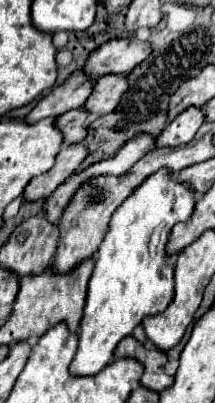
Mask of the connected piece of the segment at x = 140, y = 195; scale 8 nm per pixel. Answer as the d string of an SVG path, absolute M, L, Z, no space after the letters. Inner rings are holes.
M160 169L150 175L114 213L110 229L98 247L96 267L88 281L86 309L80 323L78 353L70 365L76 375L96 375L114 359L116 345L142 323L146 315L156 315L170 305L174 299L174 269L164 261L164 249L172 227L182 221L186 223L196 205L196 193L190 185L178 183L170 169ZM164 223L158 257L150 257L148 241L152 231Z

